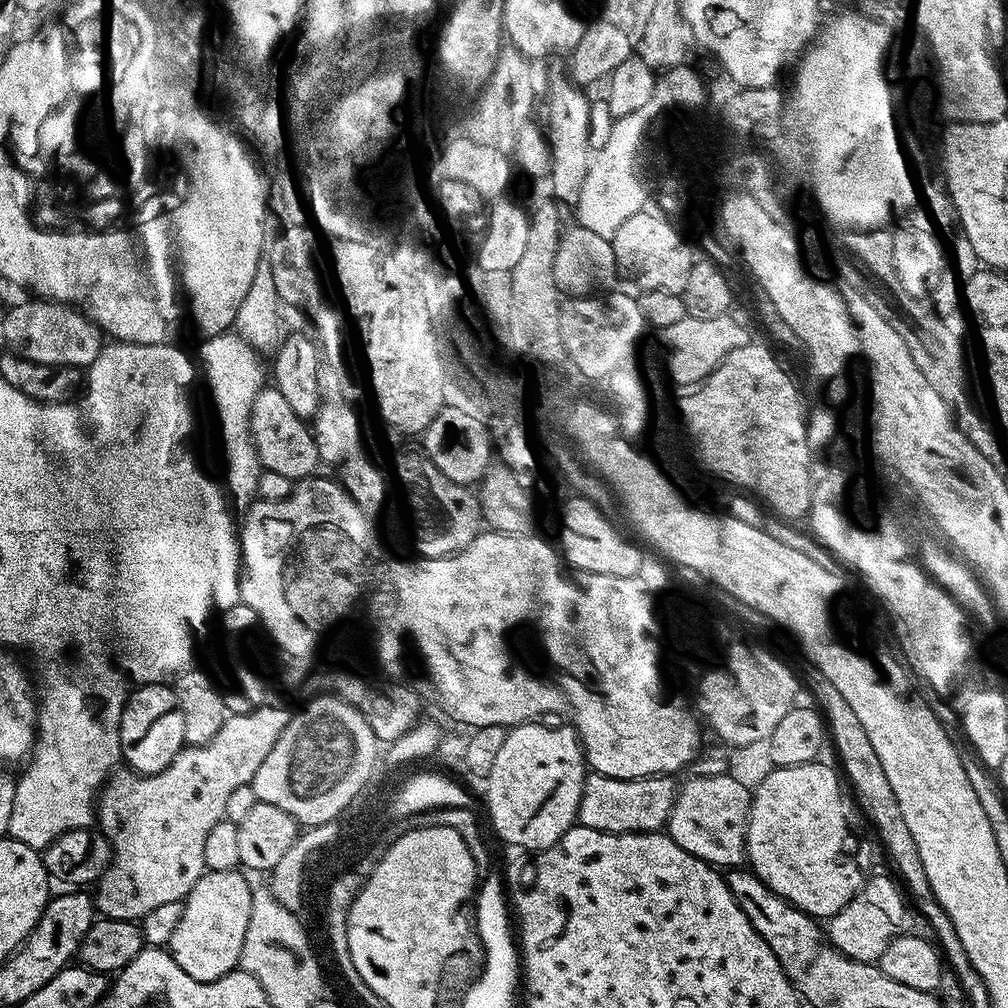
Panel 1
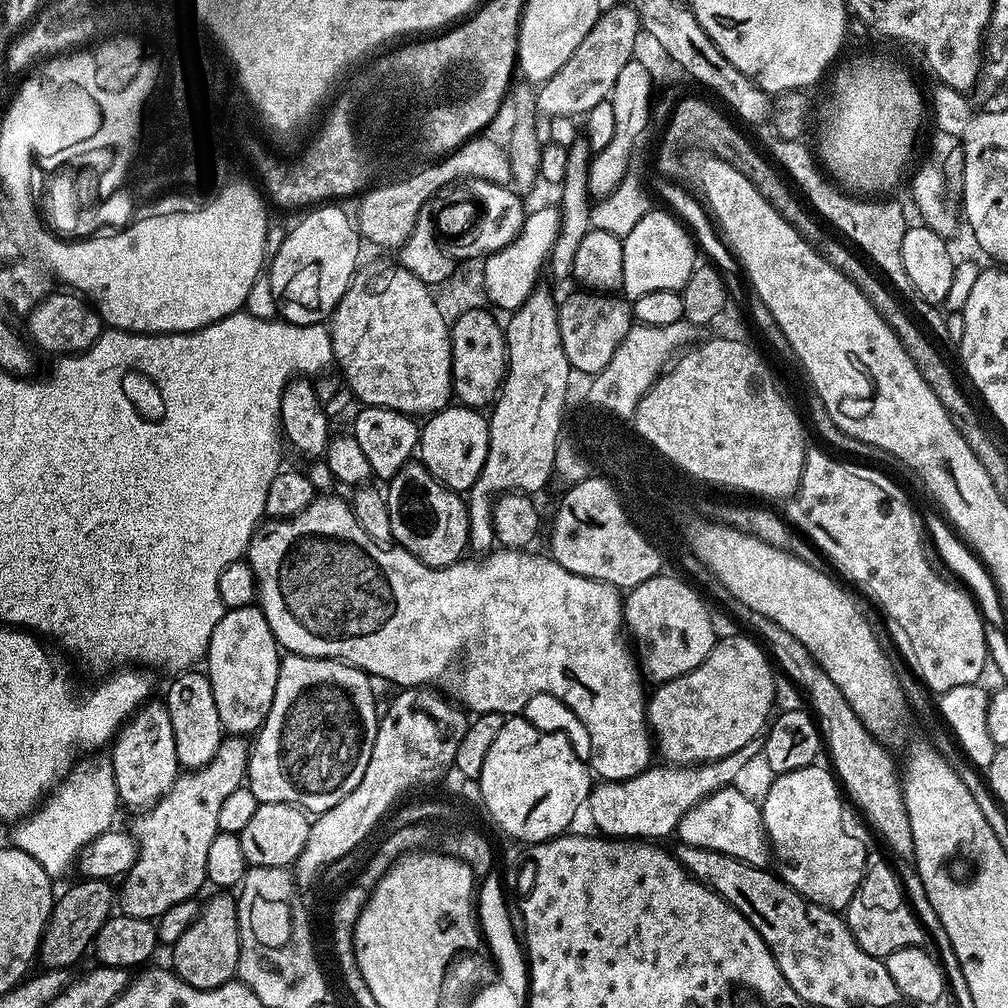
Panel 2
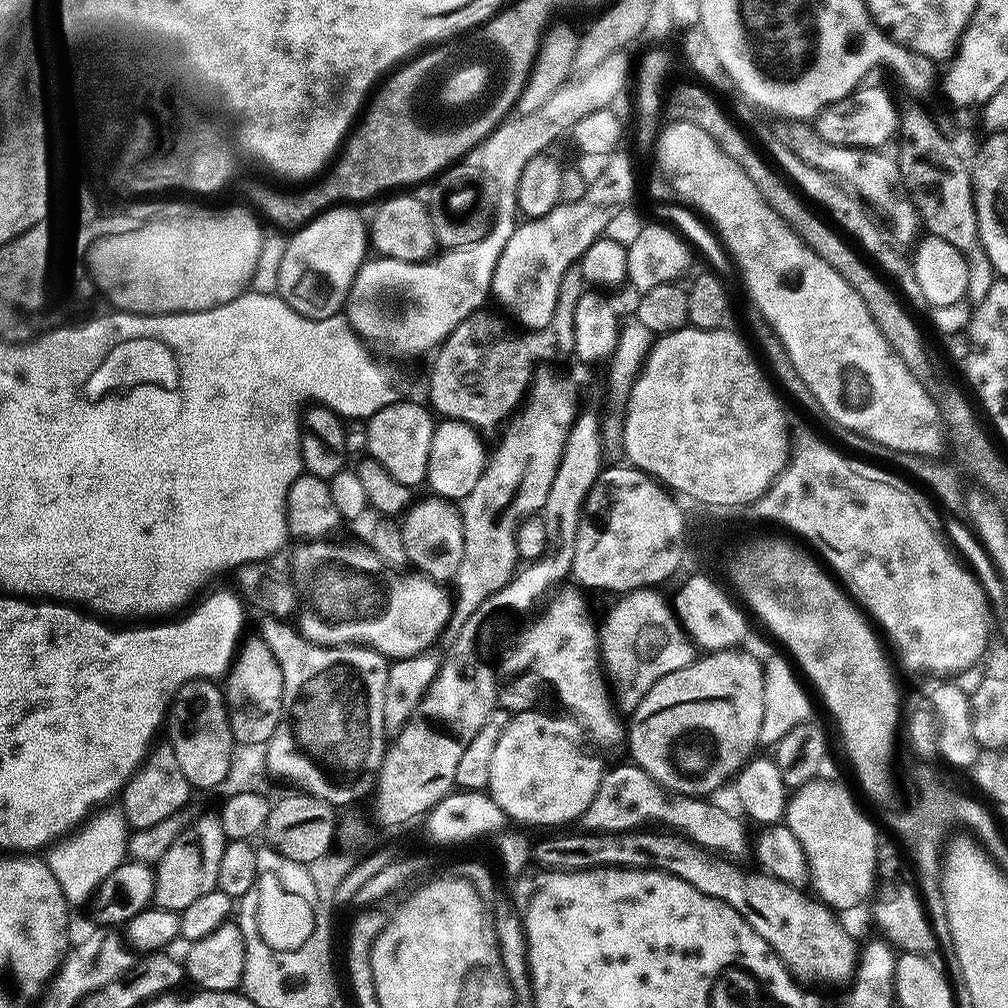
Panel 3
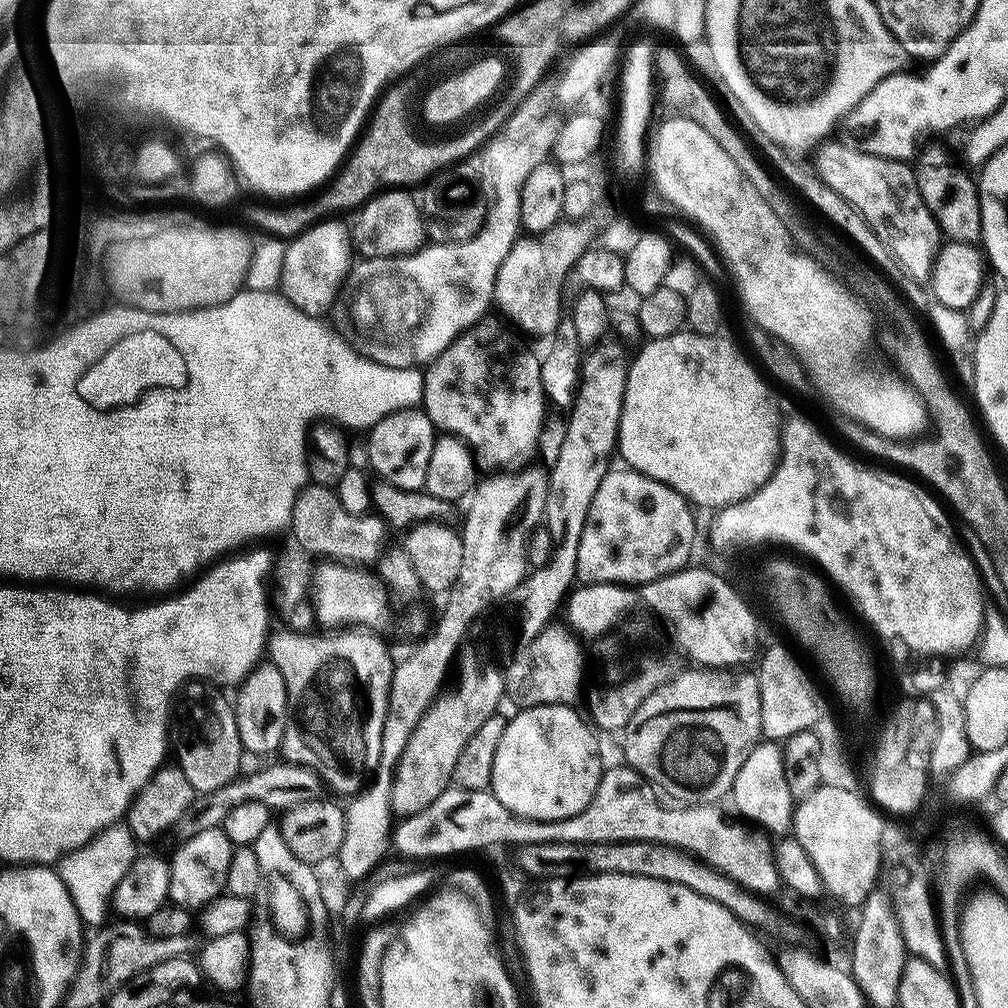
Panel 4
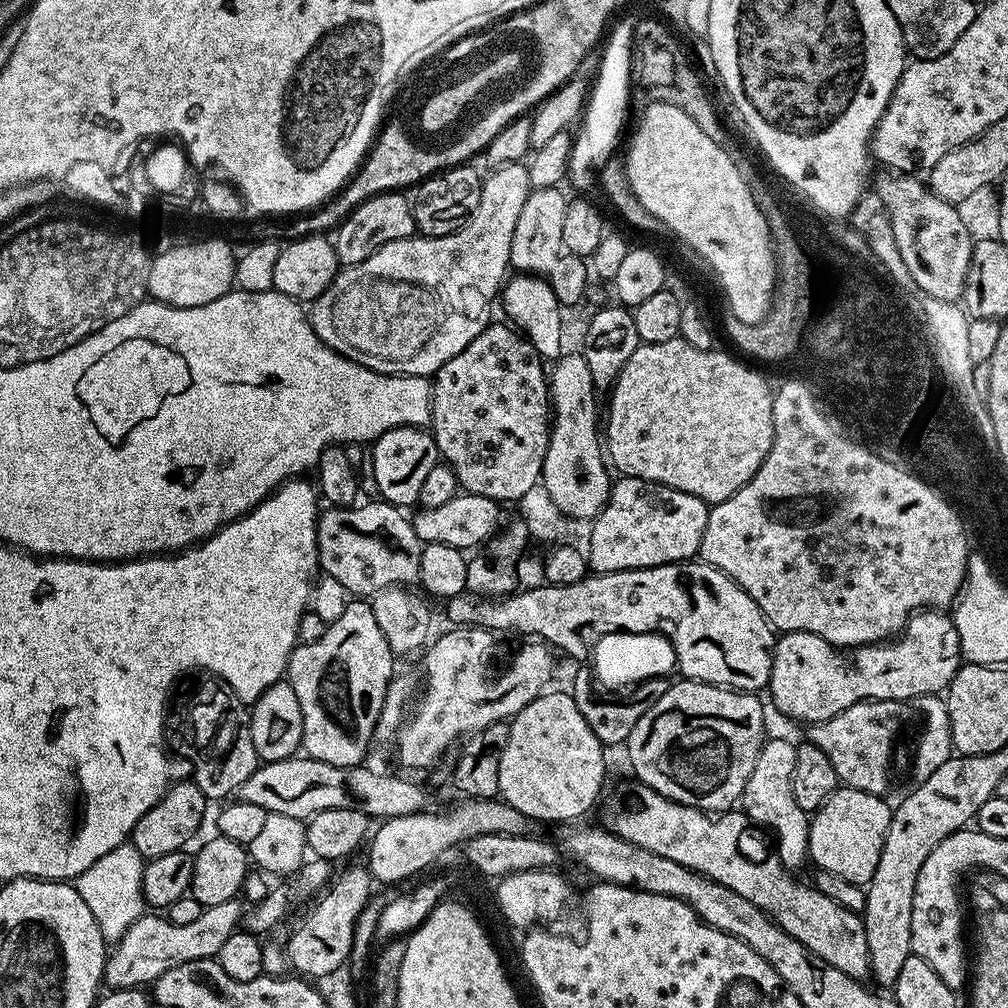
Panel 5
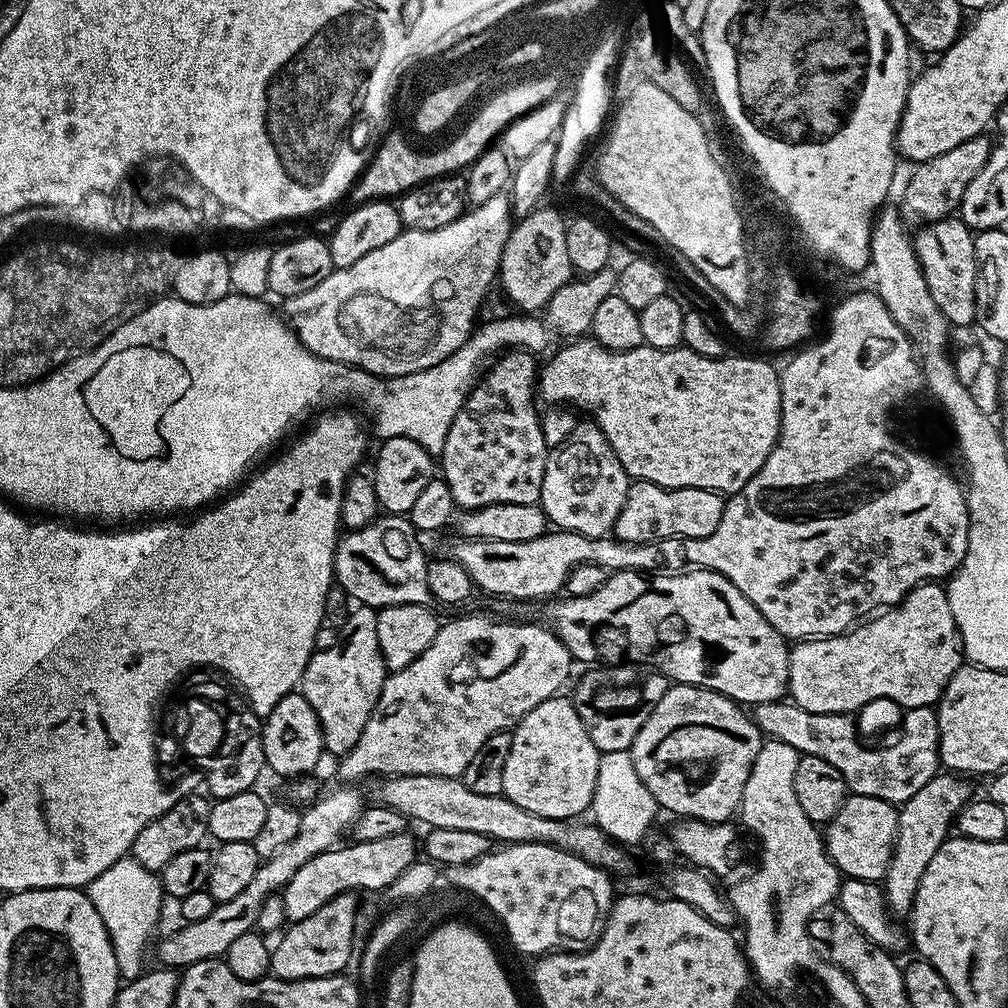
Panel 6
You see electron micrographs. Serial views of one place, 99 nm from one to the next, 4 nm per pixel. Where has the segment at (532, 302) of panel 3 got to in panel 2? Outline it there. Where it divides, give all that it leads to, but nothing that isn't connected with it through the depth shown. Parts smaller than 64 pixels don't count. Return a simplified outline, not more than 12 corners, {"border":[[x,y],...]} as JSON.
{"border":[[556,208],[483,261],[489,305],[510,313],[538,287],[559,236]]}

